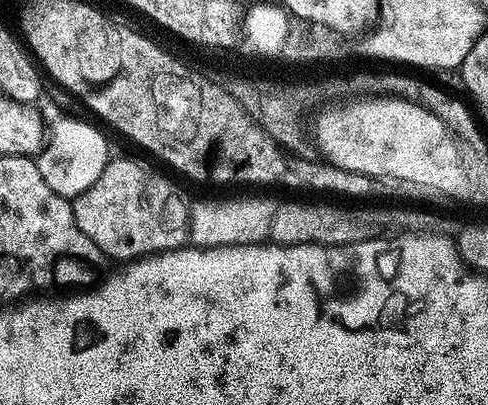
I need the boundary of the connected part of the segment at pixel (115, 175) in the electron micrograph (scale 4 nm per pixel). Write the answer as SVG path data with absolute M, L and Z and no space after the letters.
M119 156L108 159L105 170L89 186L89 190L74 197L71 209L73 218L77 218L77 226L85 230L89 238L103 252L104 257L122 262L134 262L140 258L146 258L164 252L171 252L174 248L182 248L188 243L191 217L189 215L188 201L179 197L179 192L159 172L146 168L139 160L130 160L127 156Z

